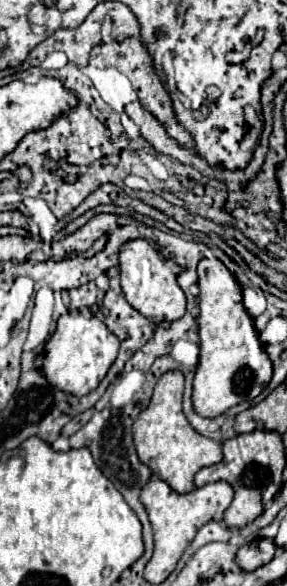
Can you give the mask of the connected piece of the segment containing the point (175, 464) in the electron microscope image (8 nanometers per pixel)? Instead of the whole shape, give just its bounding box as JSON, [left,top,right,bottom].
[133,370,223,494]

